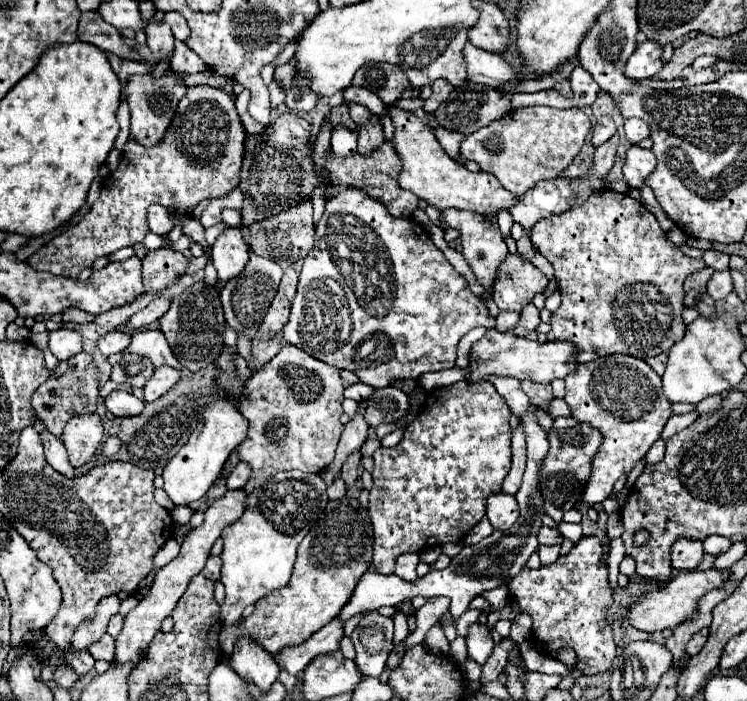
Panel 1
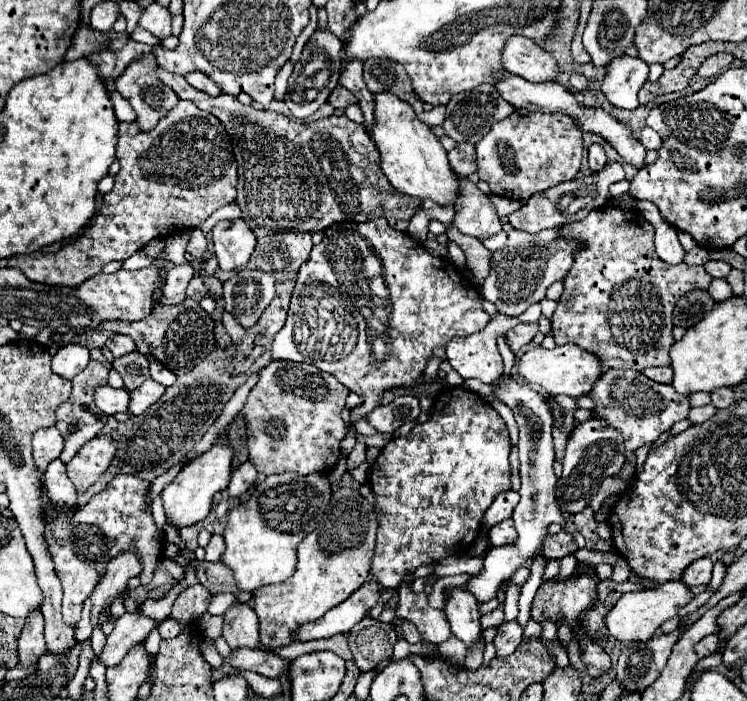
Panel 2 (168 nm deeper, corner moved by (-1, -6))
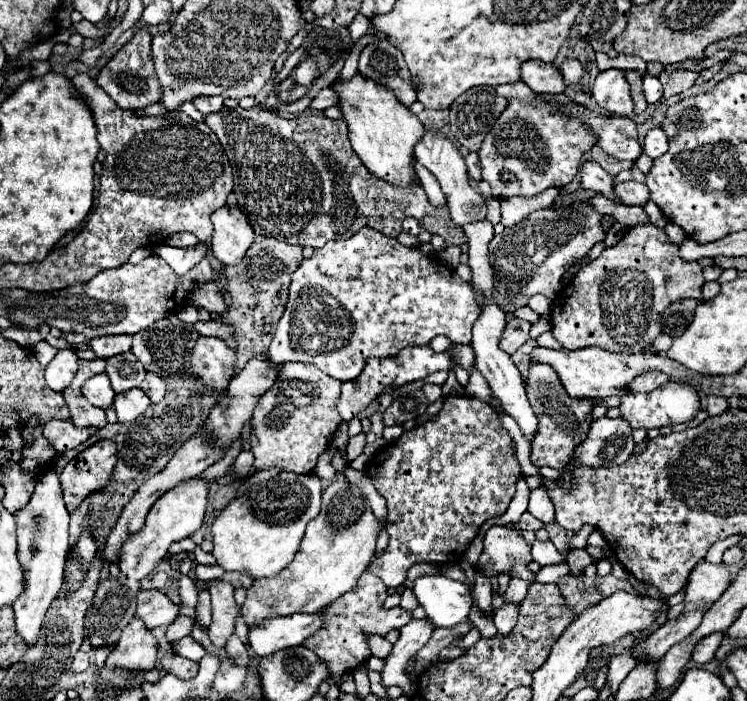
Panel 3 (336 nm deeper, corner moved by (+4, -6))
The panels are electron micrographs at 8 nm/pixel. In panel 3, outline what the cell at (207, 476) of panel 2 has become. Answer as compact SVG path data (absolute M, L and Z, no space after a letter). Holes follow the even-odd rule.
M191 479L189 483L181 483L177 489L171 489L163 497L155 501L151 507L145 525L141 531L129 535L129 539L121 547L119 557L119 577L107 575L95 591L93 603L85 613L85 639L89 639L91 647L103 647L109 643L117 643L123 627L135 617L137 609L137 593L141 591L141 581L169 555L167 549L171 543L177 543L185 537L191 537L203 523L205 505L207 505L207 481Z

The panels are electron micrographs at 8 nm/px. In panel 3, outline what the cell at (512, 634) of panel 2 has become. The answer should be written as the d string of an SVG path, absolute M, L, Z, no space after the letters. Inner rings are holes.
M503 603L495 611L495 617L493 617L493 623L495 623L497 631L501 635L509 633L515 627L515 623L517 623L517 615L519 615L519 603Z

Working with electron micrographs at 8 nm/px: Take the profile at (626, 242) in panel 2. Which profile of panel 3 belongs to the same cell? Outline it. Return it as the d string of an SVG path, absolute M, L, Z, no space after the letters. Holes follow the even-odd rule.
M651 223L631 227L613 249L605 249L589 265L583 265L577 275L559 291L551 311L551 333L565 349L571 351L583 347L601 347L623 353L643 353L649 351L649 345L661 333L661 313L679 299L703 301L703 283L705 279L701 265L697 261L683 261L679 257L679 245L669 241L665 229L659 229Z

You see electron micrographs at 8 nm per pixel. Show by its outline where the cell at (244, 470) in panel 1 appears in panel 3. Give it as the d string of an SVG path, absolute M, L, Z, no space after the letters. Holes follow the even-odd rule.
M241 451L233 465L235 465L235 475L245 477L247 471L253 467L253 453L251 451Z

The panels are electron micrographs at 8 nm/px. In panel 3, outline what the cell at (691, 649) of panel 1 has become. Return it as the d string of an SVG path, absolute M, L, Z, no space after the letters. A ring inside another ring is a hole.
M713 633L713 635L701 639L701 641L695 645L691 659L693 659L695 663L699 663L699 665L711 661L713 655L715 655L715 651L717 651L717 647L721 645L721 639L723 639L723 633Z

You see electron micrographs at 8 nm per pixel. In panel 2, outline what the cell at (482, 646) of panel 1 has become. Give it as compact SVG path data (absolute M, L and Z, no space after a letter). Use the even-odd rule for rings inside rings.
M464 587L448 589L450 597L446 599L446 617L450 621L452 633L464 641L466 647L474 647L482 639L482 627L480 627L480 613L478 603L470 593L466 593Z

